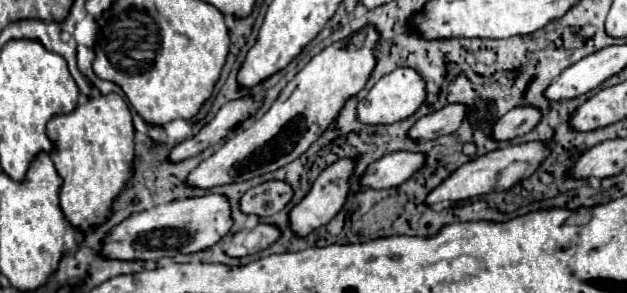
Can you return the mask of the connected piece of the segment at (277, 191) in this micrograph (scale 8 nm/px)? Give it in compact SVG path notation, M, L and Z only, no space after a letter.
M267 181L249 189L241 197L241 211L259 217L269 217L279 213L293 199L293 187L285 181Z

